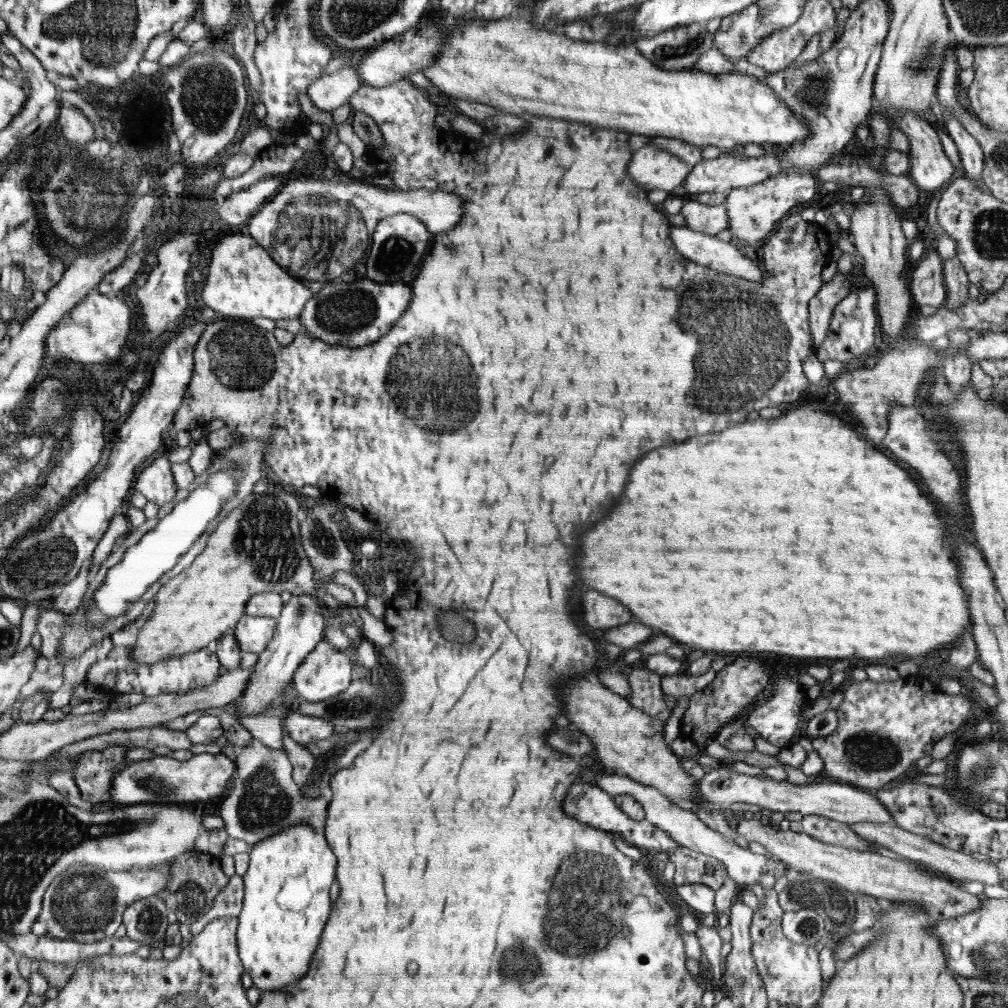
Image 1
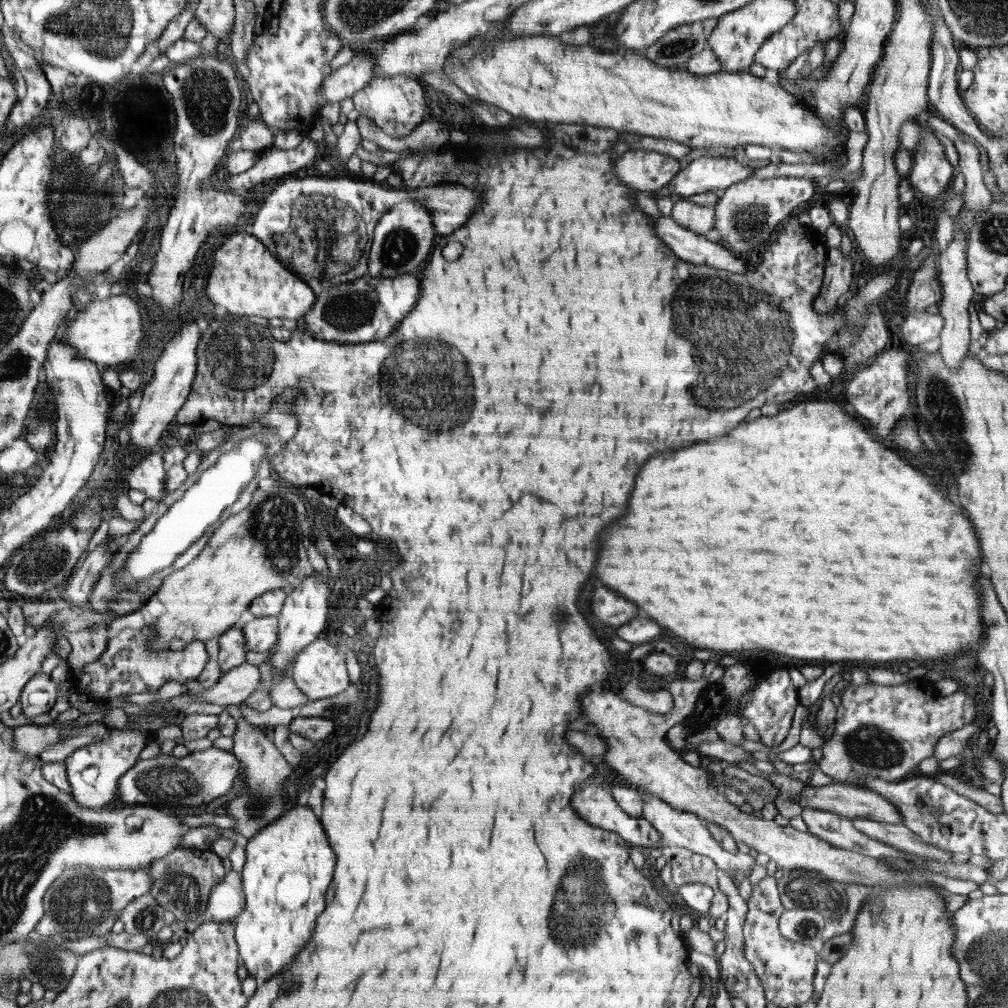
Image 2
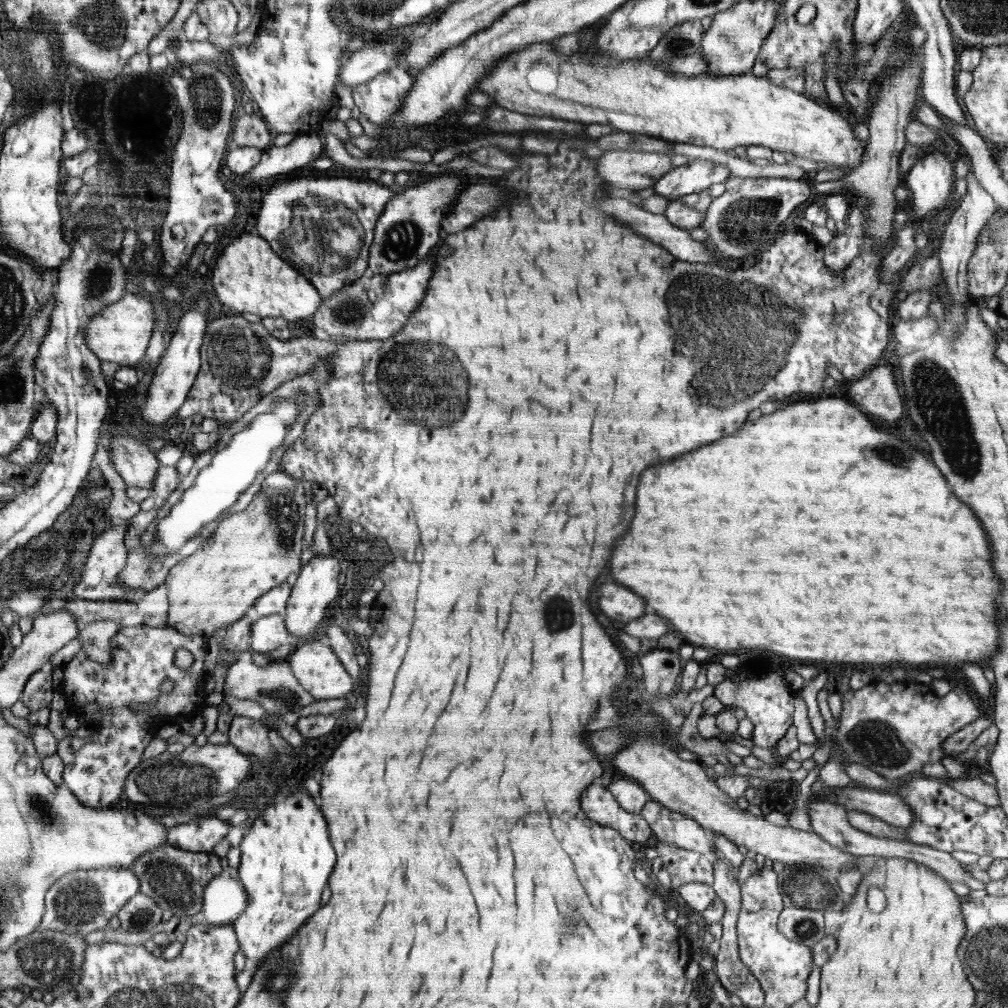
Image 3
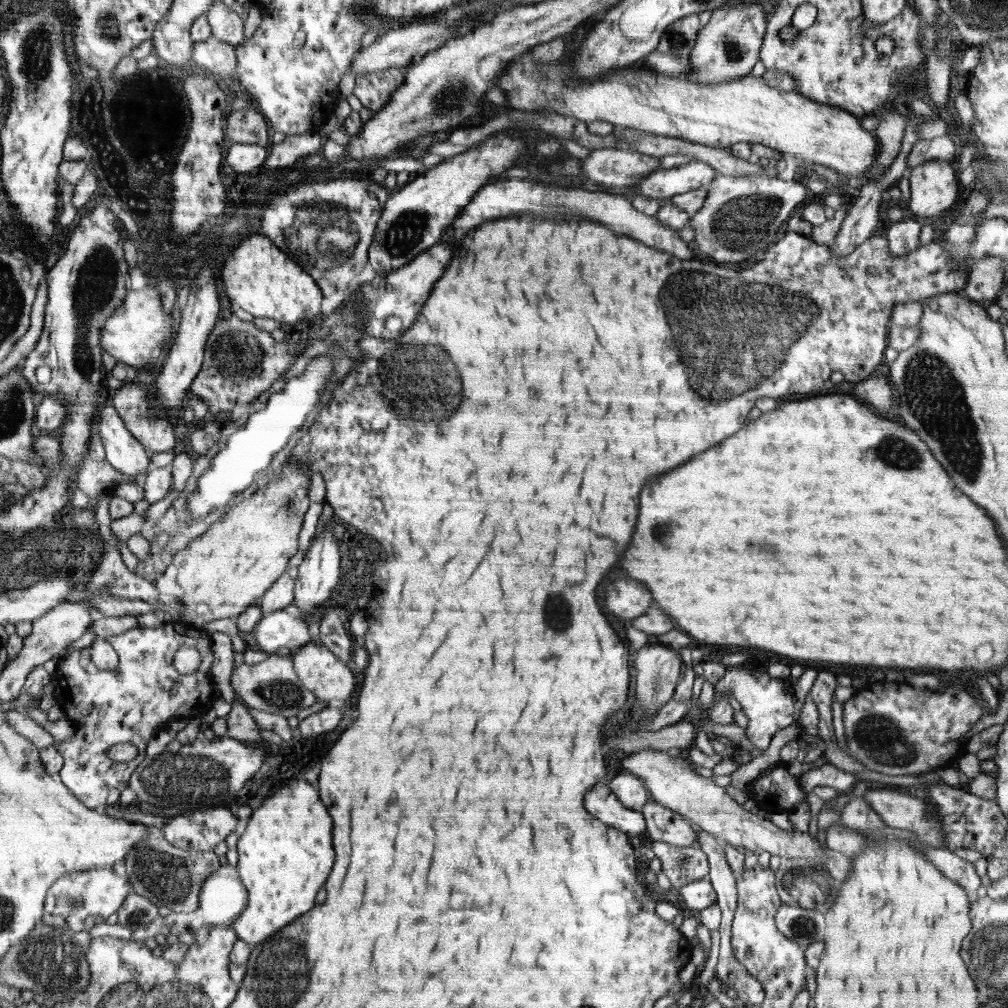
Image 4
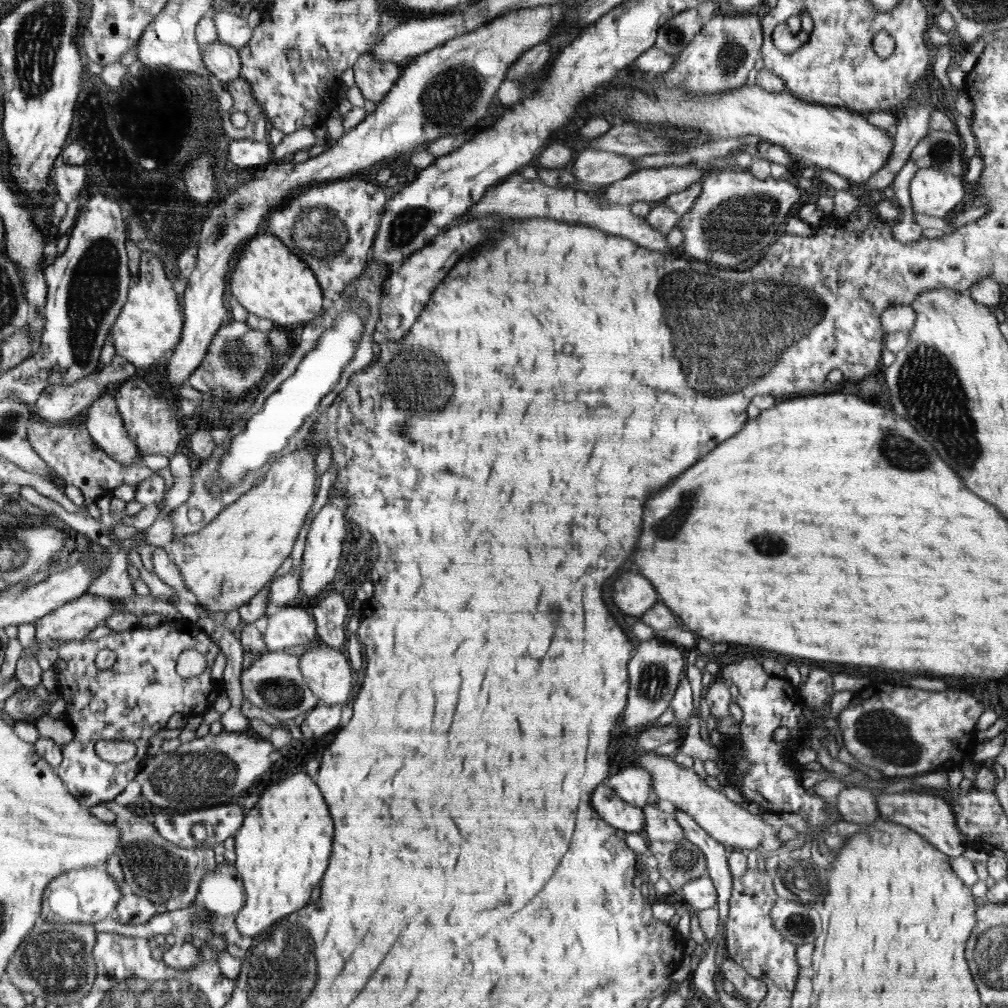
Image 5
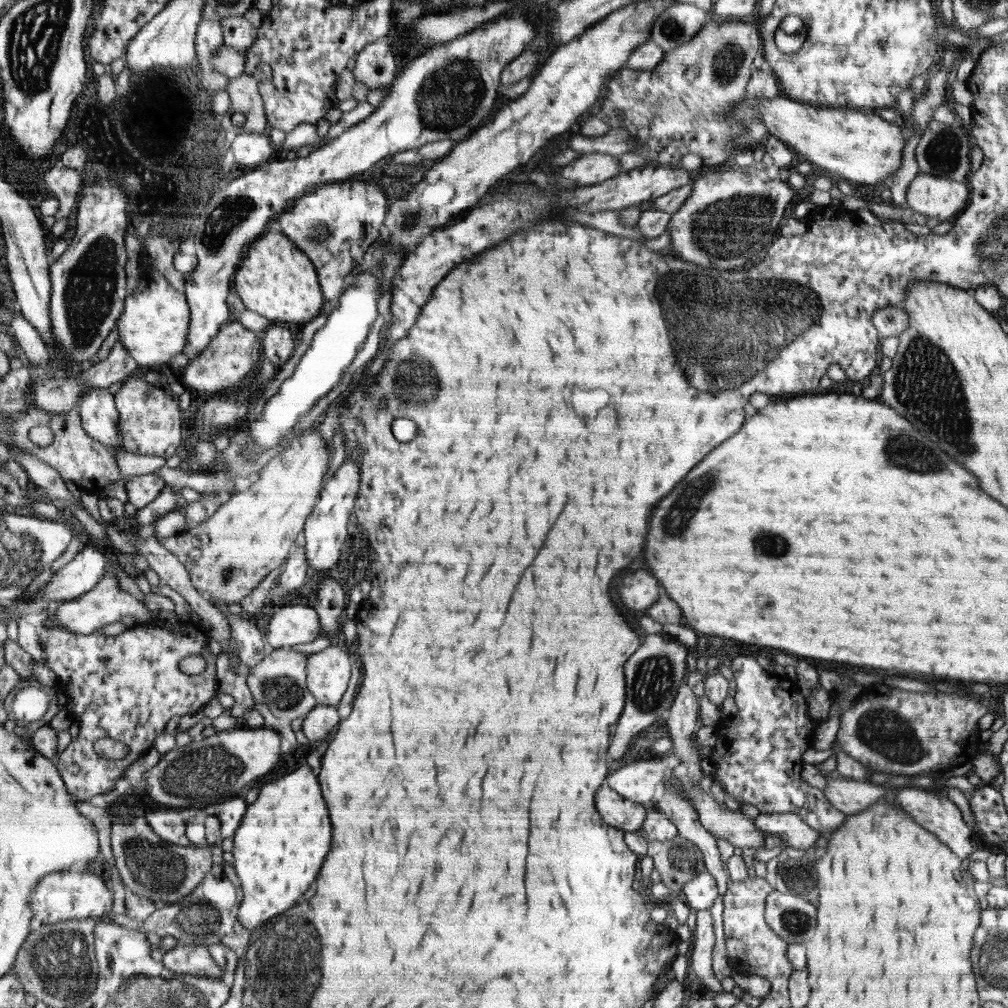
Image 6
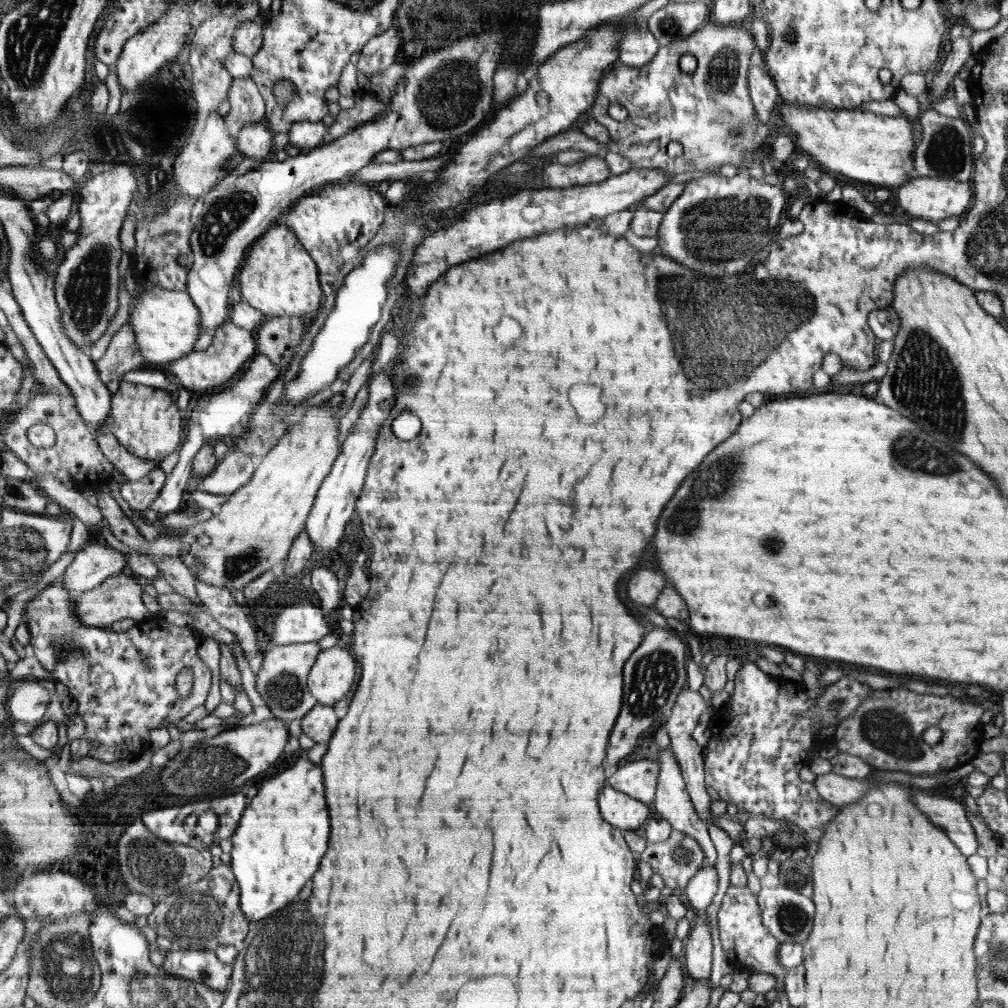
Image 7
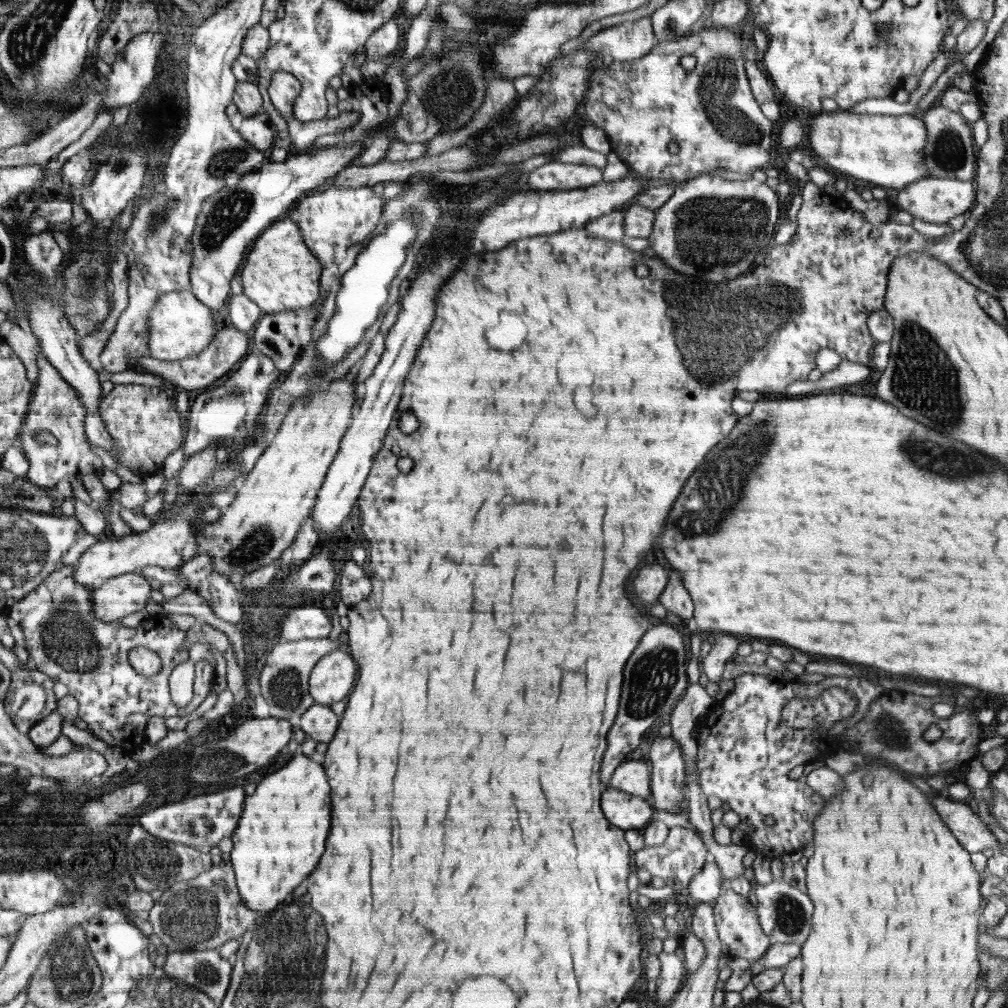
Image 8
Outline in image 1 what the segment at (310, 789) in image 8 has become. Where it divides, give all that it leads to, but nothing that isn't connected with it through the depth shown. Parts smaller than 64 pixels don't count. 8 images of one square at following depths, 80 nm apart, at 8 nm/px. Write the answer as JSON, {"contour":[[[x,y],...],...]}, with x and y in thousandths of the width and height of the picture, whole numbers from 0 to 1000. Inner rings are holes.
{"contour":[[[296,816],[288,818],[281,824],[272,826],[262,833],[258,833],[254,837],[248,839],[247,843],[247,858],[245,864],[240,868],[242,881],[241,903],[236,909],[236,940],[237,949],[240,951],[243,964],[248,966],[250,974],[256,980],[262,983],[271,983],[274,981],[284,981],[292,977],[300,969],[304,969],[308,962],[309,950],[312,949],[313,942],[315,941],[316,935],[319,933],[321,923],[324,921],[323,917],[327,913],[329,907],[329,893],[327,893],[327,879],[331,877],[331,867],[333,867],[333,848],[326,840],[322,826],[313,822],[308,816]]]}

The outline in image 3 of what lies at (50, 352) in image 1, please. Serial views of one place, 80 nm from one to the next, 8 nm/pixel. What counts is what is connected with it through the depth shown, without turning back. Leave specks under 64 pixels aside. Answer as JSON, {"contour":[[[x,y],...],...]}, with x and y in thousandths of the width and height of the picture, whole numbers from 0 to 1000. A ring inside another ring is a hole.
{"contour":[[[127,291],[117,300],[105,304],[99,311],[91,314],[83,327],[88,346],[98,352],[99,356],[116,359],[121,364],[133,363],[143,355],[143,349],[149,339],[149,325],[153,329],[153,298],[148,293]]]}

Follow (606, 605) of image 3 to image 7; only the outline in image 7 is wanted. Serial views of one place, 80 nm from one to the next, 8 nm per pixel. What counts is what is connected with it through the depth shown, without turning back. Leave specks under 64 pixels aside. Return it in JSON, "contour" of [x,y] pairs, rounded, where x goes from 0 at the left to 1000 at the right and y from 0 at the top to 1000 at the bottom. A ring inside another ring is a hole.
{"contour":[[[635,565],[623,575],[623,593],[627,597],[637,597],[649,601],[653,589],[659,583],[659,571],[651,565]]]}

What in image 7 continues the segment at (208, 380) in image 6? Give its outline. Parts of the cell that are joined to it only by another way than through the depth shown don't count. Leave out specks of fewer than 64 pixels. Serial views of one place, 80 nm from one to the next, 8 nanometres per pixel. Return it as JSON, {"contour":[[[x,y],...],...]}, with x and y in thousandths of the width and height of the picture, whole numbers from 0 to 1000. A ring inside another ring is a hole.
{"contour":[[[227,320],[214,326],[212,332],[207,335],[203,345],[189,348],[186,353],[178,355],[166,361],[165,372],[173,378],[179,378],[183,386],[188,388],[202,389],[202,385],[214,385],[224,379],[228,379],[234,373],[234,367],[238,367],[244,359],[252,357],[254,349],[254,339],[250,335],[251,329],[242,327],[241,324]]]}

